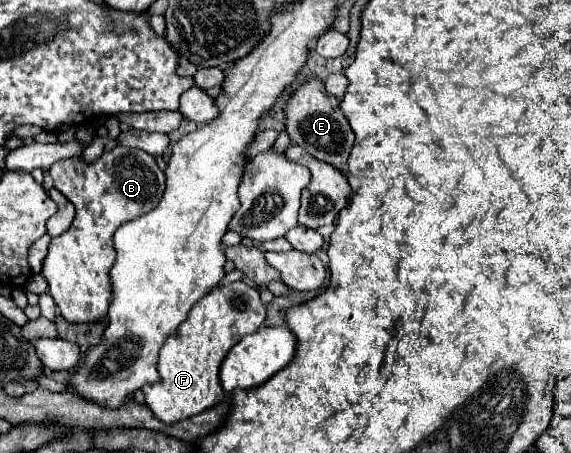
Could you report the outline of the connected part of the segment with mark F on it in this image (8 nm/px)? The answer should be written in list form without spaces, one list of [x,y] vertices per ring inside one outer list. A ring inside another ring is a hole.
[[[244,281],[216,287],[202,297],[192,307],[188,319],[174,335],[168,335],[166,343],[162,345],[158,359],[160,381],[142,389],[146,405],[152,409],[152,413],[160,421],[172,423],[202,413],[224,399],[224,389],[218,379],[220,363],[244,335],[256,333],[264,325],[264,319],[266,305],[260,301],[258,291],[248,287]]]

